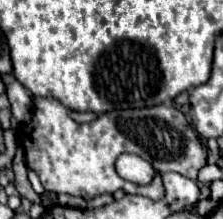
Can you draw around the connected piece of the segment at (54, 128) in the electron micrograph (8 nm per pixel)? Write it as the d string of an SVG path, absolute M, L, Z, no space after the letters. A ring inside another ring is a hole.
M35 97L33 103L35 103L35 113L33 113L31 121L27 125L21 125L17 133L19 133L19 141L27 155L27 167L37 173L43 187L51 193L67 193L67 195L77 195L83 199L93 199L101 193L113 195L115 191L123 189L129 195L143 195L143 197L157 201L157 199L165 197L161 173L175 171L175 173L181 173L183 177L197 179L197 171L207 163L207 149L203 147L201 137L189 125L185 115L175 107L157 105L157 107L145 107L145 109L109 111L109 113L99 115L91 123L77 123L69 117L69 111L55 99ZM121 153L133 153L133 155L139 155L145 161L149 161L153 165L153 169L157 171L157 183L137 185L137 183L131 183L131 181L125 181L123 177L119 177L115 171L115 161Z

